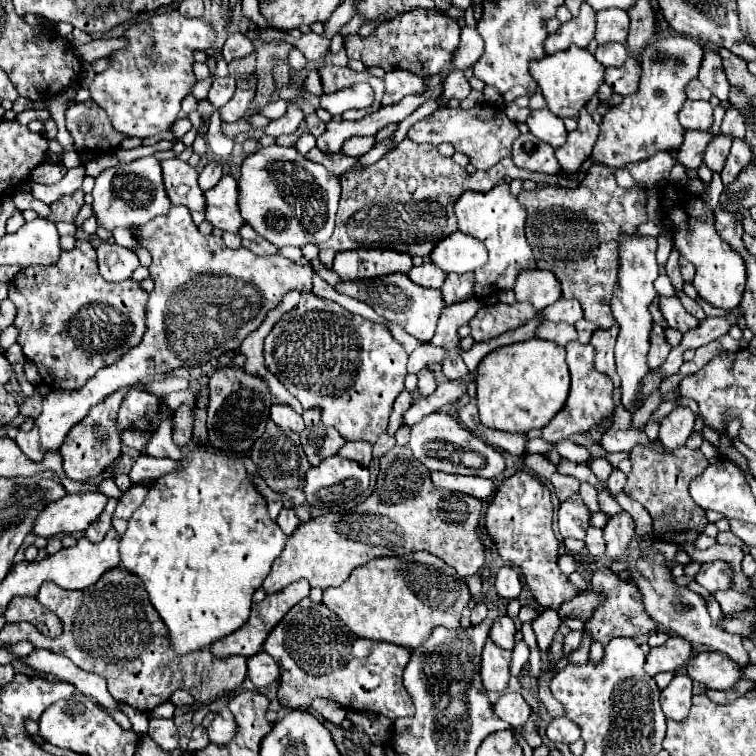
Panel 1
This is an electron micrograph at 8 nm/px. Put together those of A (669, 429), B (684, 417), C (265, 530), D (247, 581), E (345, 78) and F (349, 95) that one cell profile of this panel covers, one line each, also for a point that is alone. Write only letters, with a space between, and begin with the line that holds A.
A B
C D
E
F

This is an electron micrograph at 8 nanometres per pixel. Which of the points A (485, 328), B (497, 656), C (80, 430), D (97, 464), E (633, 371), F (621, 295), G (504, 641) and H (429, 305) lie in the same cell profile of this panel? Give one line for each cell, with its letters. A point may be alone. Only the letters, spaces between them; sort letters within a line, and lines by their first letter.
A
B
C D
E F
G
H

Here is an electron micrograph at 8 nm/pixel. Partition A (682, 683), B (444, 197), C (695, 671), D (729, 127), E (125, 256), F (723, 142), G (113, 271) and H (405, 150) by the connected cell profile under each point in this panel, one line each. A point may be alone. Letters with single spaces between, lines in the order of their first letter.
A
B H
C
D
E G
F

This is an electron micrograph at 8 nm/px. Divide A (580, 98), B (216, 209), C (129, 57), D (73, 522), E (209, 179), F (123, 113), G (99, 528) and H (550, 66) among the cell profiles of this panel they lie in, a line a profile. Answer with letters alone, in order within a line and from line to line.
A H
B
C F
D
E
G

